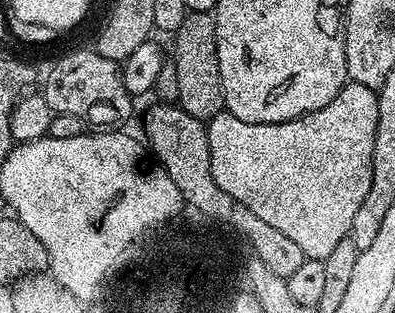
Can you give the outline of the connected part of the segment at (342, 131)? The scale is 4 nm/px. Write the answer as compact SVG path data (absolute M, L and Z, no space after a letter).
M350 80L326 108L318 108L289 122L254 124L238 120L238 116L227 112L216 114L207 123L212 179L222 192L254 212L258 220L266 220L270 228L278 228L282 236L294 240L305 258L323 260L343 238L351 235L354 216L370 190L379 103L377 91Z

